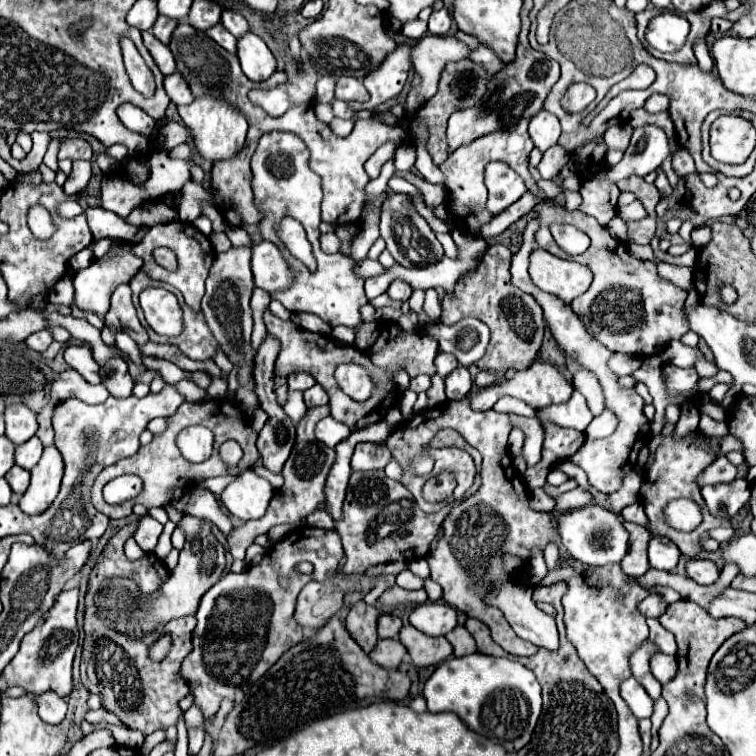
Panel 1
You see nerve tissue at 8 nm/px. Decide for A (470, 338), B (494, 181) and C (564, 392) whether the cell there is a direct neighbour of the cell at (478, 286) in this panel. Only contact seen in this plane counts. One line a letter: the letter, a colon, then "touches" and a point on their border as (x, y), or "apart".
A: touches (481, 322)
B: apart
C: touches (527, 367)

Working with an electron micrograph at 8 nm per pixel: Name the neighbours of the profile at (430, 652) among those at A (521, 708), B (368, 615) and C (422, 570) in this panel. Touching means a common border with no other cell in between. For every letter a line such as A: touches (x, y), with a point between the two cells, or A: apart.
A: touches (444, 660)
B: apart
C: apart

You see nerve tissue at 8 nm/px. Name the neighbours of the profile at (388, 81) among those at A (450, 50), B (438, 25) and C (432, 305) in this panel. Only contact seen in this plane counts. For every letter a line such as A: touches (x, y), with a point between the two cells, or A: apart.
A: touches (411, 58)
B: apart
C: apart

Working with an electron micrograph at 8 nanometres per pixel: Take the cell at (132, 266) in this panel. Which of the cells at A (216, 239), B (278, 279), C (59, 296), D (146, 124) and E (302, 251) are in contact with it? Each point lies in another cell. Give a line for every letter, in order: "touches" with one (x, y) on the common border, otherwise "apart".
A: apart
B: apart
C: touches (73, 288)
D: apart
E: apart

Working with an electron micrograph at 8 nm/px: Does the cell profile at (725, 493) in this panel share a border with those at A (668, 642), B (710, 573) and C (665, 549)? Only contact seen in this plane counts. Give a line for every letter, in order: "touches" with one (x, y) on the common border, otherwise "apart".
A: apart
B: apart
C: apart

